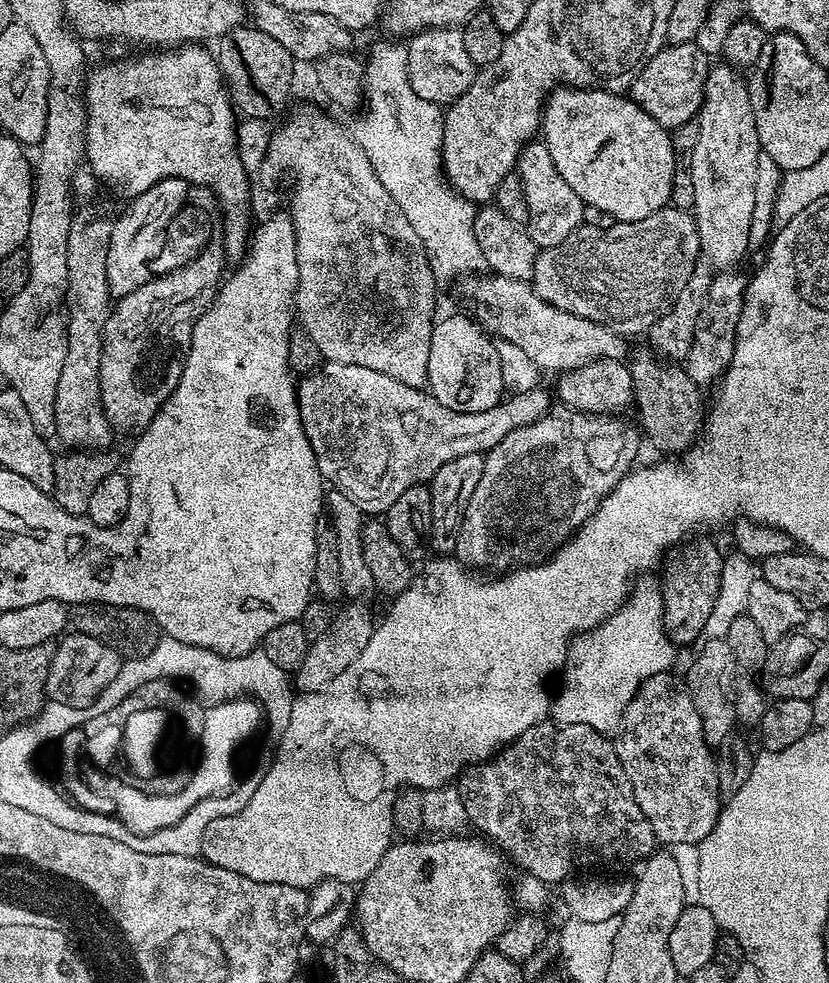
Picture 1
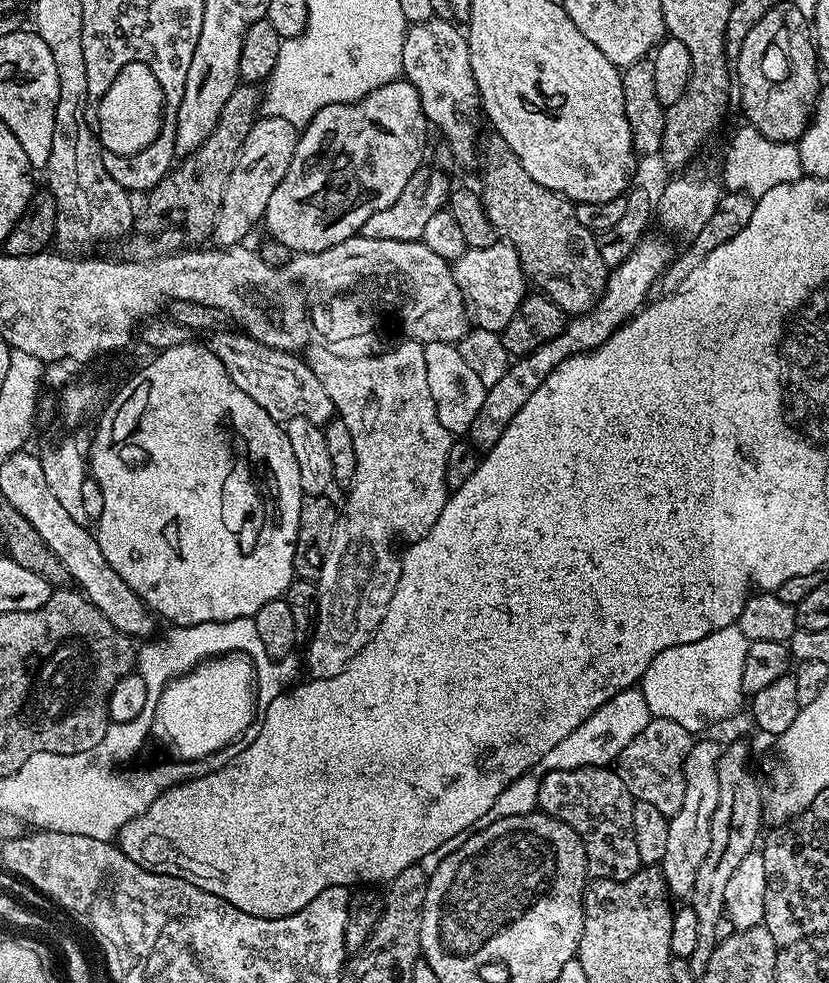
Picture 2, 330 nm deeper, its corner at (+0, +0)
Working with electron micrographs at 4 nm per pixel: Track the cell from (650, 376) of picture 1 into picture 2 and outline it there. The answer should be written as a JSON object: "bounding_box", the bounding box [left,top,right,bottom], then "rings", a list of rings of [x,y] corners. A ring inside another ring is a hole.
{"bounding_box":[478,135,609,317],"rings":[[[489,135],[488,145],[482,148],[482,164],[484,160],[484,177],[481,178],[478,191],[480,201],[484,204],[486,218],[490,218],[490,226],[494,226],[497,237],[512,245],[518,254],[520,265],[524,267],[525,277],[537,284],[539,291],[555,302],[569,317],[580,316],[589,312],[608,285],[609,267],[602,262],[602,254],[596,245],[596,236],[576,217],[576,204],[567,200],[554,190],[546,190],[546,186],[538,186],[526,170],[522,170],[522,162],[506,146],[501,136]]]}

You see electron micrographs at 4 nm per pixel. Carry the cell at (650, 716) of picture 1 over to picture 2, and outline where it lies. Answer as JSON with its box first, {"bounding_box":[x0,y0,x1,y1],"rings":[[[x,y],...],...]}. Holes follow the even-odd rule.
{"bounding_box":[614,718,693,818],"rings":[[[654,718],[646,730],[642,730],[642,734],[638,734],[638,738],[634,738],[626,750],[622,750],[616,759],[614,771],[622,778],[622,782],[626,782],[626,790],[630,790],[633,800],[650,802],[650,806],[662,810],[662,814],[670,818],[682,810],[682,794],[686,794],[684,763],[693,743],[693,733],[678,726],[678,722]]]}

